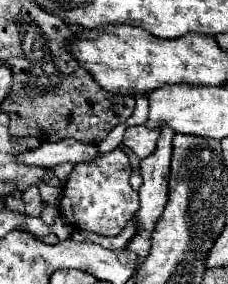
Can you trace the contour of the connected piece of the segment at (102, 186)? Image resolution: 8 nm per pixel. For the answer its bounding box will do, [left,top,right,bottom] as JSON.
[59,149,139,235]

